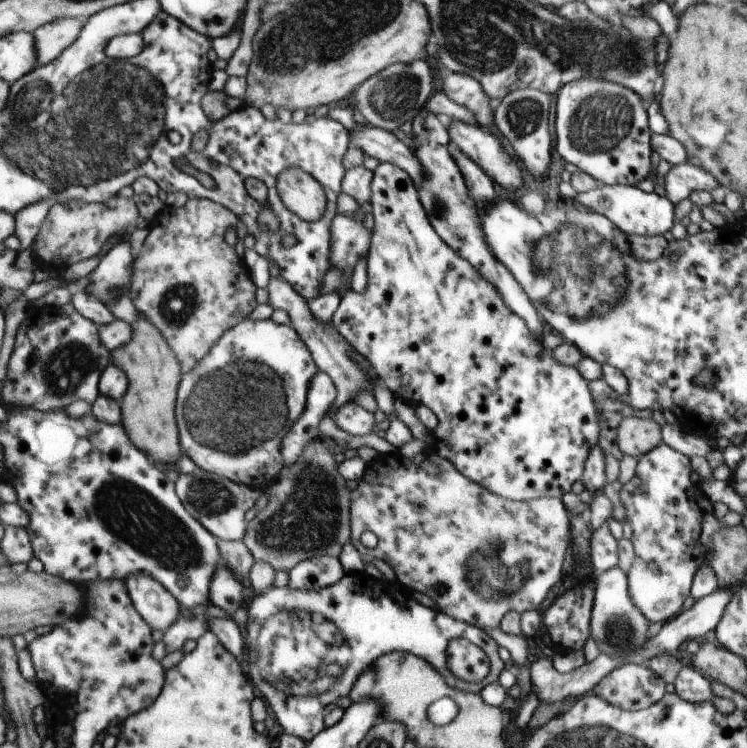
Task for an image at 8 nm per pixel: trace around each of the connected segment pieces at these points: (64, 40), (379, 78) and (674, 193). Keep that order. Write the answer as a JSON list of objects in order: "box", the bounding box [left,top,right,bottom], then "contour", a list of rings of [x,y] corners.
[{"box":[35,18,85,66],"contour":[[[63,18],[41,26],[35,30],[35,48],[37,48],[37,66],[47,66],[56,60],[69,46],[79,39],[85,26],[83,19]]]},{"box":[351,60,431,133],"contour":[[[423,60],[411,64],[393,64],[366,80],[351,95],[352,106],[358,119],[365,124],[392,133],[407,120],[419,116],[421,104],[431,94],[431,74]]]},{"box":[663,161,718,206],"contour":[[[688,161],[672,165],[663,178],[665,198],[673,206],[687,199],[692,192],[707,191],[709,193],[718,185],[717,180],[707,170]]]}]

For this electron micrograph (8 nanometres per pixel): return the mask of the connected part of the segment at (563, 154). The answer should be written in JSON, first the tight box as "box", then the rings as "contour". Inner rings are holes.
{"box":[553,78,651,186],"contour":[[[583,78],[577,82],[569,82],[569,86],[567,83],[561,86],[553,97],[555,98],[553,124],[556,153],[568,168],[585,172],[590,178],[603,185],[635,186],[637,180],[651,176],[648,112],[645,112],[643,102],[635,91],[605,79]]]}

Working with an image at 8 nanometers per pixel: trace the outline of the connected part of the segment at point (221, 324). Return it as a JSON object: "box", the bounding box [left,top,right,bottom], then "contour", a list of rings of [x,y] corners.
{"box":[130,199,257,373],"contour":[[[188,199],[181,208],[168,207],[159,214],[139,258],[134,258],[130,298],[140,313],[149,318],[165,336],[173,355],[180,362],[181,373],[189,373],[195,368],[221,334],[233,324],[241,323],[241,318],[247,318],[257,306],[253,298],[255,286],[249,280],[241,258],[223,240],[227,226],[235,230],[237,223],[237,216],[221,204],[207,199]]]}

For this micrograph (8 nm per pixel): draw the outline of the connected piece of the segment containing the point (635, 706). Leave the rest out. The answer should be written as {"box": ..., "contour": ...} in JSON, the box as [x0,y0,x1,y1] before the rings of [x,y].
{"box":[591,663,666,710],"contour":[[[627,663],[611,670],[591,690],[623,710],[642,710],[661,701],[666,694],[665,683],[650,669],[640,664]]]}

